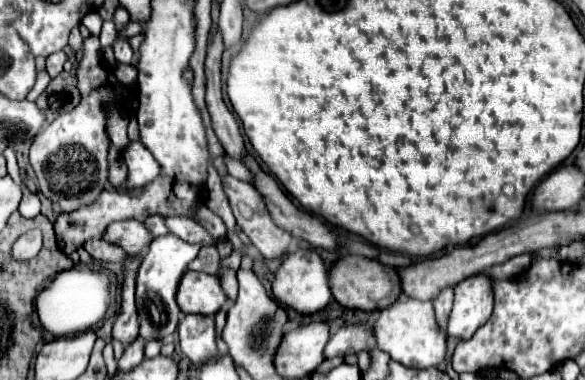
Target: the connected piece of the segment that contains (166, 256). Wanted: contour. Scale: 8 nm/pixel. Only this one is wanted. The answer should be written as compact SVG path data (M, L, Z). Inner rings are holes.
M167 233L165 237L155 237L137 273L137 309L139 309L139 335L147 341L167 339L177 329L179 307L175 303L175 293L185 267L197 257L201 243L187 243L181 237Z

